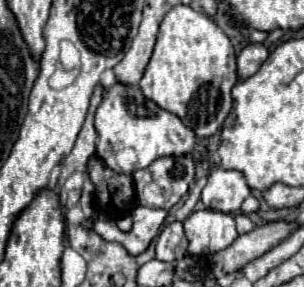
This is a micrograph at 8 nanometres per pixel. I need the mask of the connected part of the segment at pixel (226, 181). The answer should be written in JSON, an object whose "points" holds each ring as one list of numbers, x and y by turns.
{"points":[[211,170,201,200,205,208,219,212,237,212,241,202,251,194,245,178,237,170]]}

